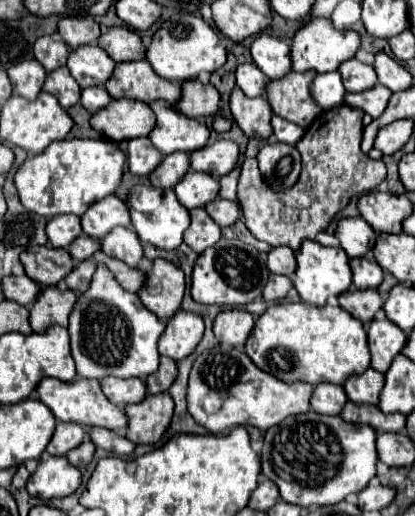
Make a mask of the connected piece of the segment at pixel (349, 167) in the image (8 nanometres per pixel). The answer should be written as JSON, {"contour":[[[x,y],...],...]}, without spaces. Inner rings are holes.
{"contour":[[[347,105],[317,115],[313,125],[307,127],[305,135],[297,143],[297,151],[303,157],[303,171],[291,189],[269,189],[261,179],[257,161],[253,159],[241,165],[237,199],[243,211],[243,221],[253,237],[267,241],[273,247],[287,245],[297,251],[305,239],[315,239],[317,233],[325,231],[333,215],[339,213],[353,195],[369,193],[385,179],[385,163],[369,159],[359,147],[363,135],[361,117],[363,113],[359,109],[351,109]]]}

